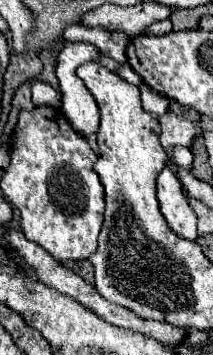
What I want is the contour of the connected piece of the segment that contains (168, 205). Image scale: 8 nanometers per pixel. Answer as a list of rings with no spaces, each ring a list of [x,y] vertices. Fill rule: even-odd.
[[[165,168],[157,178],[157,200],[159,200],[159,210],[165,216],[167,226],[171,226],[177,236],[195,242],[197,216],[193,208],[189,206],[187,196],[183,196],[179,180],[173,176],[169,168]]]

